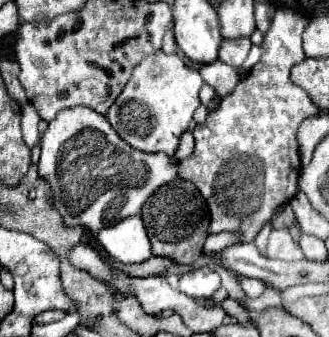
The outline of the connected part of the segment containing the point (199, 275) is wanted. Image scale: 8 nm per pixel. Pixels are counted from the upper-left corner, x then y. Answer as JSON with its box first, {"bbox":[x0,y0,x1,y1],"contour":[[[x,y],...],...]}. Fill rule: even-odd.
{"bbox":[179,267,221,299],"contour":[[[199,267],[181,275],[179,291],[193,299],[199,299],[199,297],[211,297],[219,287],[221,287],[221,279],[217,271],[213,271],[211,267]]]}

